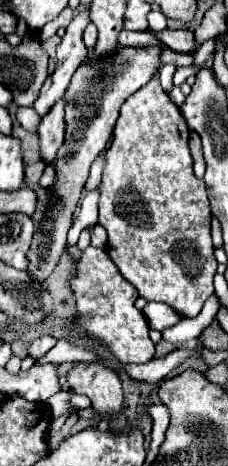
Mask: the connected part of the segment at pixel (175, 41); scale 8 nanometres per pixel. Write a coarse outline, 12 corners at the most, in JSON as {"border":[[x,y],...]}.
{"border":[[191,30],[153,32],[159,42],[175,52],[193,52]]}

